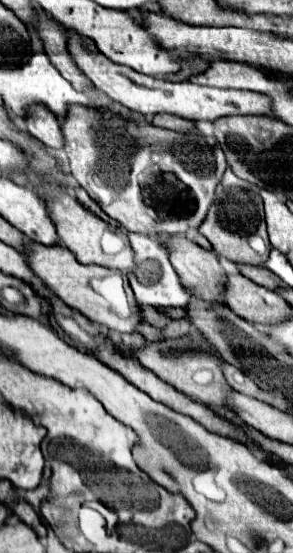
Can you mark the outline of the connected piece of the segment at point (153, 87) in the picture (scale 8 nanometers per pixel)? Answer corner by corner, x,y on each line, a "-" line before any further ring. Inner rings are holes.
64,29
64,35
68,39
68,53
78,65
80,71
108,97
122,103
124,107
138,111
142,115
156,115
156,113
172,113
182,119
188,119
192,123
196,121
214,121
222,115
268,115
270,113
270,101
268,97
262,97
252,91
234,91
234,89
214,89
214,87
202,87
192,81
184,83
170,83
164,79
156,79
144,73
136,73
134,69
128,69
124,65
116,65
108,61
88,37
80,37
76,33
68,33

